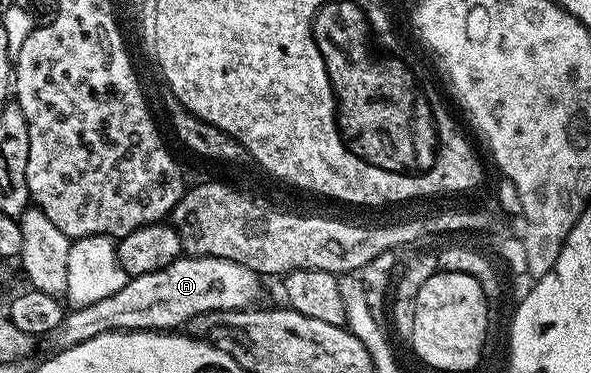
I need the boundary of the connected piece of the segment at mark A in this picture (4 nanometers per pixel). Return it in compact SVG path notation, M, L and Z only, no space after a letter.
M191 255L164 265L152 273L127 278L120 293L96 301L96 305L76 307L65 312L53 338L66 345L83 343L109 331L165 331L179 328L186 320L209 311L241 311L255 306L260 277L236 261L220 257Z

